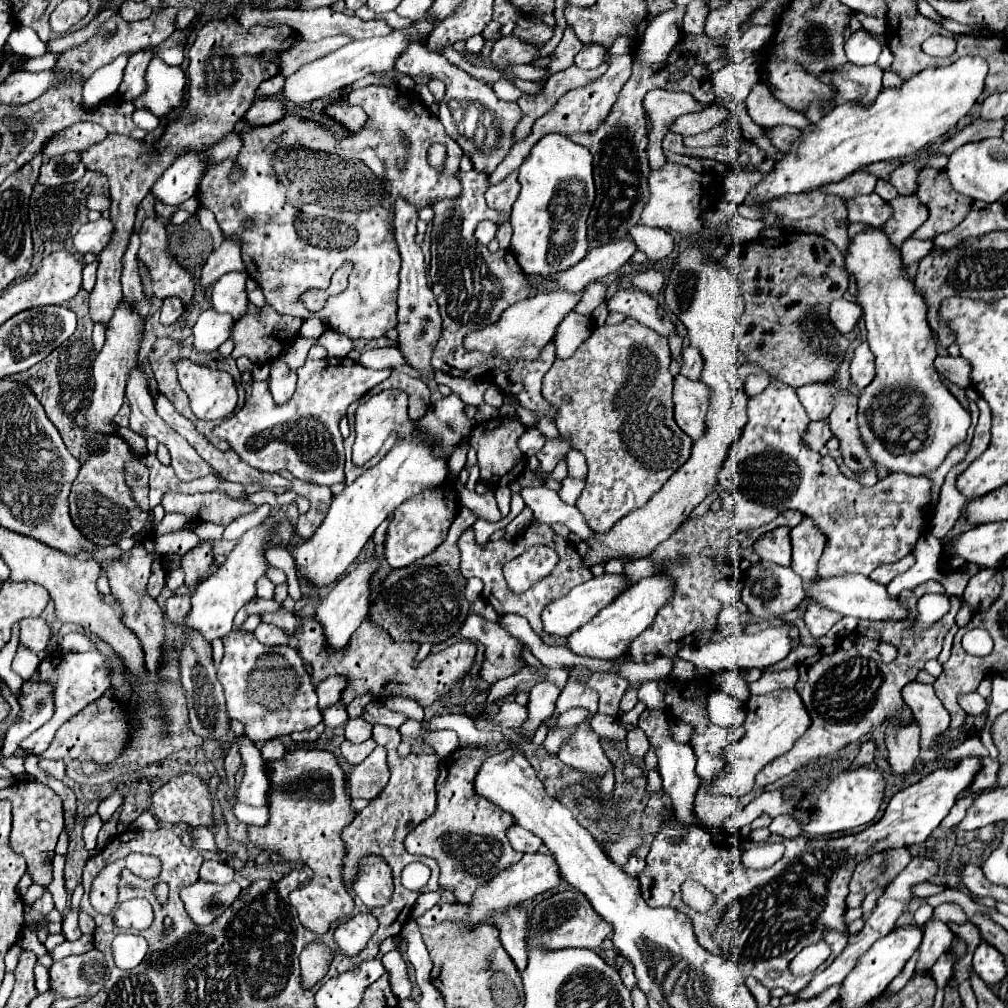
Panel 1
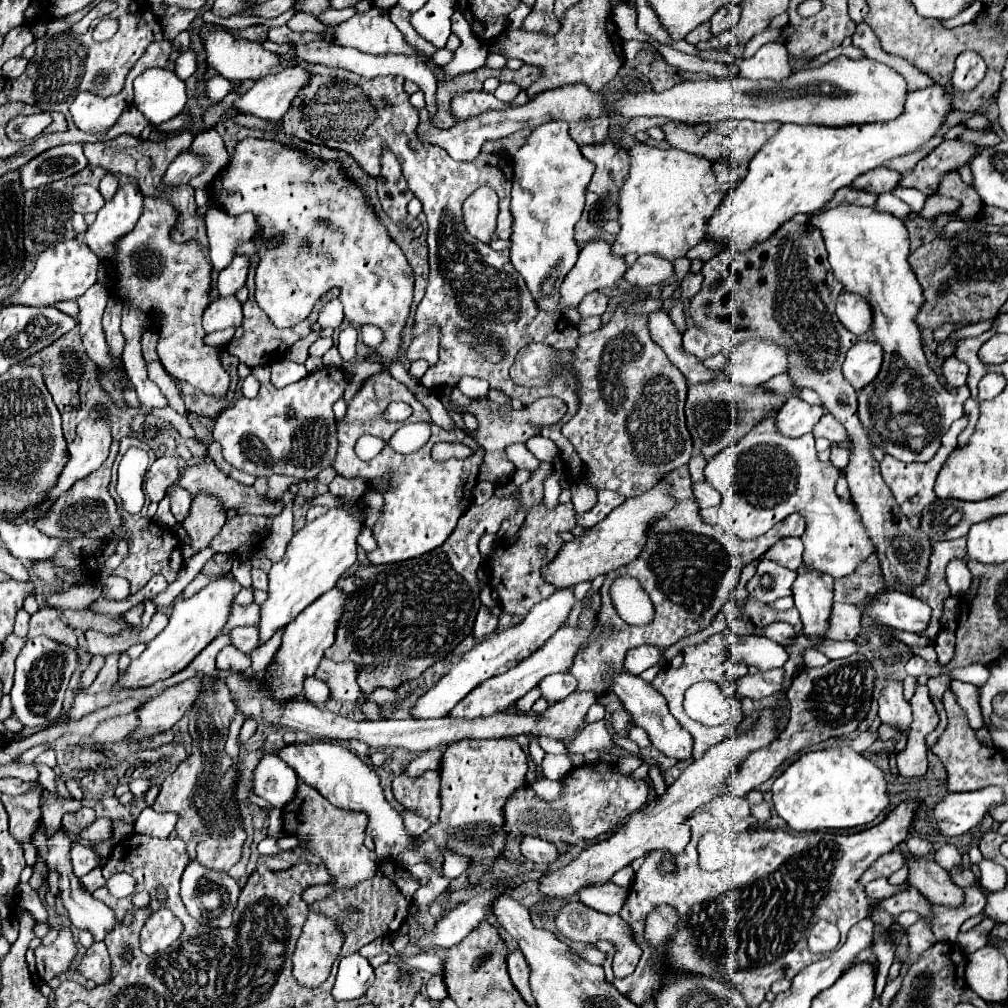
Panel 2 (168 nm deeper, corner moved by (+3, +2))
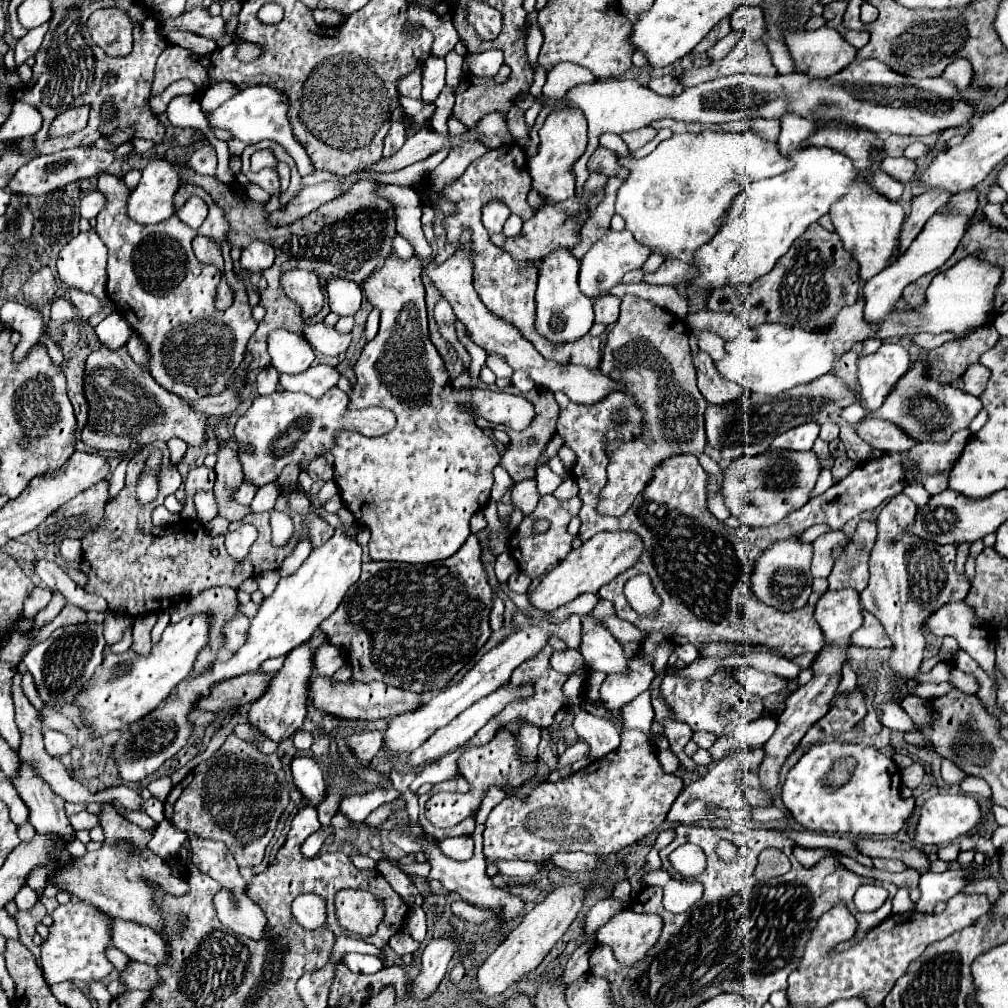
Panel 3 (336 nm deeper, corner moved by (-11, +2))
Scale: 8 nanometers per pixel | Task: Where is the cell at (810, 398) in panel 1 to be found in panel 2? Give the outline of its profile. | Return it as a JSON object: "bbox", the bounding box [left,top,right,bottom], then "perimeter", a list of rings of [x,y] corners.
{"bbox":[778,397,824,437],"perimeter":[[[790,397],[780,409],[778,429],[784,435],[800,437],[804,433],[810,433],[822,415],[824,415],[824,407],[810,405],[800,397]]]}

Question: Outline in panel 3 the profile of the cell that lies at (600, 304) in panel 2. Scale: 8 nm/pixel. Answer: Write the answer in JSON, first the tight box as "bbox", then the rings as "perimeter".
{"bbox":[594,295,620,325],"perimeter":[[[608,295],[608,297],[600,297],[594,303],[594,313],[596,313],[596,323],[602,325],[612,325],[618,319],[618,309],[620,309],[620,299]]]}

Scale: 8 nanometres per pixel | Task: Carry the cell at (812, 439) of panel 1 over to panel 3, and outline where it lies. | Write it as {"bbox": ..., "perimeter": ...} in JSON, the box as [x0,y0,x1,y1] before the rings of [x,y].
{"bbox":[856,419,918,451],"perimeter":[[[862,419],[856,425],[856,433],[870,445],[882,451],[908,451],[912,449],[912,445],[916,445],[918,441],[912,441],[912,437],[904,437],[904,433],[900,433],[900,429],[896,429],[896,425],[892,425],[892,421],[880,421],[880,419]]]}

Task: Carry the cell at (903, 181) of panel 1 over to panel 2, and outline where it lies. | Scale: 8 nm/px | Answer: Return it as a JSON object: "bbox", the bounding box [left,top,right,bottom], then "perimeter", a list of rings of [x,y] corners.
{"bbox":[900,139,978,195],"perimeter":[[[962,139],[942,141],[930,155],[920,159],[916,167],[900,179],[902,187],[914,187],[926,195],[934,195],[938,189],[938,181],[946,171],[958,169],[960,165],[968,163],[974,153],[978,151],[978,145],[966,143]]]}

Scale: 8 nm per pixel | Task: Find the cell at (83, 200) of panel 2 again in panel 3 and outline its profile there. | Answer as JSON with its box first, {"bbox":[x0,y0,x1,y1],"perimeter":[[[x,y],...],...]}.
{"bbox":[80,191,104,219],"perimeter":[[[88,191],[80,201],[80,215],[84,219],[94,219],[102,207],[104,207],[104,195],[100,195],[98,191]]]}

